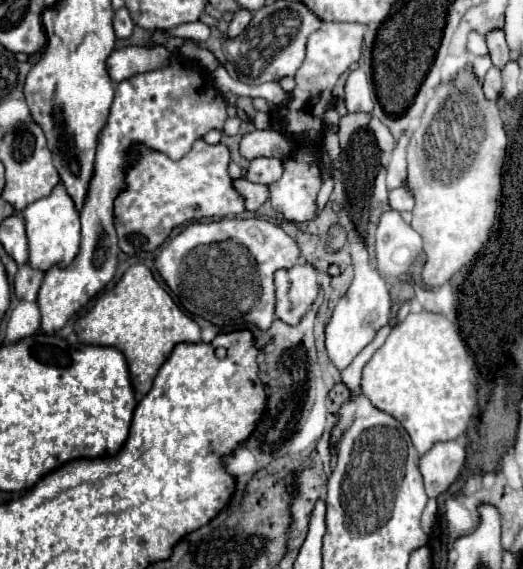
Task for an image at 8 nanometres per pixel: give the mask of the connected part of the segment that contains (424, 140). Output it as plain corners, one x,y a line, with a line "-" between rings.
466,67
454,83
448,87
440,87
436,97
428,103
424,121
420,129
412,135
408,147
408,163
410,177
408,189
414,195
412,223
410,227
422,237
426,263
422,269
422,281
430,287
444,285
458,273
466,263
474,259
480,247
488,241
490,227
496,219
498,197
502,191
502,165
506,155
506,131
502,127
500,111
496,101
488,101
482,95
482,85
472,75
470,67

